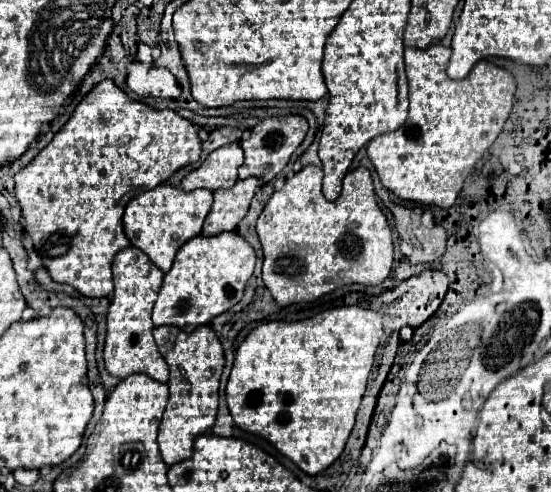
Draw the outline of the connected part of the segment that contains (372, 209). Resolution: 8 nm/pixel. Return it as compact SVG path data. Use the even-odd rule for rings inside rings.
M306 166L298 174L294 174L286 184L272 194L268 204L256 222L256 232L264 250L264 266L262 280L270 290L274 302L278 306L290 306L296 302L314 302L320 296L344 286L344 284L364 284L376 286L384 282L392 270L394 262L394 246L392 246L392 230L384 212L378 206L372 176L368 168L360 166L346 174L342 194L336 202L328 202L322 196L322 168Z

